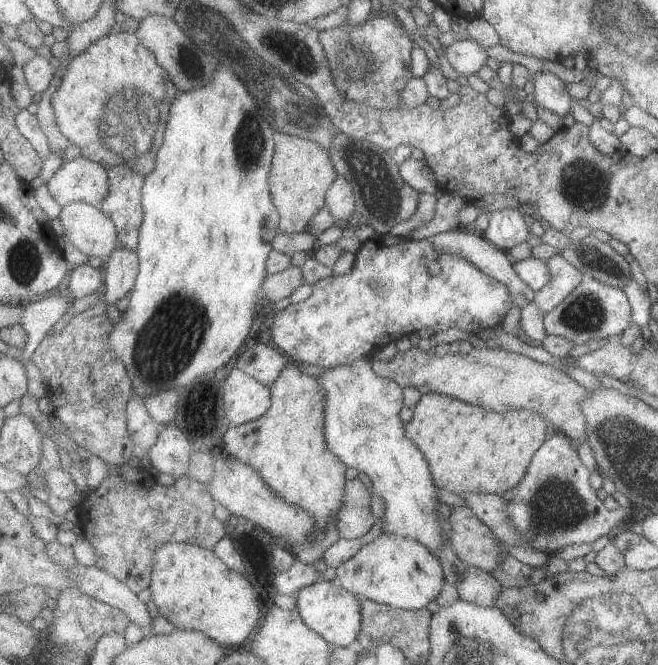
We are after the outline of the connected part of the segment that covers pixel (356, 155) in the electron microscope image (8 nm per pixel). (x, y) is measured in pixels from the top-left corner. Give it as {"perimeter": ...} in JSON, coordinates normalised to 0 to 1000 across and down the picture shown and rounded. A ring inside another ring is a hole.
{"perimeter":[[[512,197],[511,217],[503,227],[515,265],[535,271],[541,286],[543,317],[553,334],[568,340],[578,353],[591,353],[605,337],[619,334],[635,322],[641,290],[626,283],[599,241],[599,229],[565,218],[559,211],[544,211]]]}

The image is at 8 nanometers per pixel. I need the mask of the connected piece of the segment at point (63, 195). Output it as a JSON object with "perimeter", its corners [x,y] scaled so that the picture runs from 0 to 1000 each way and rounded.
{"perimeter":[[[132,236],[97,242],[71,277],[81,298],[93,308],[131,304],[153,310],[169,295],[166,254]]]}

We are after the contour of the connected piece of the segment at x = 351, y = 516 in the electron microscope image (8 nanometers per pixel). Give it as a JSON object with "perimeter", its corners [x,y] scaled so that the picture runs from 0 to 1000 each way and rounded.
{"perimeter":[[[544,719],[527,728],[529,749],[523,767],[517,770],[515,794],[520,808],[547,811],[558,806],[573,789],[573,779],[565,767],[565,744],[568,738]]]}

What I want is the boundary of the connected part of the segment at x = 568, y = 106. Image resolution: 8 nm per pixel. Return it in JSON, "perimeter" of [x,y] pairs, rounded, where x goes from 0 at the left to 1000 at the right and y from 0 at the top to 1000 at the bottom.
{"perimeter":[[[825,107],[812,111],[815,159],[856,176],[869,167],[871,149],[866,146],[860,126],[845,111]]]}

